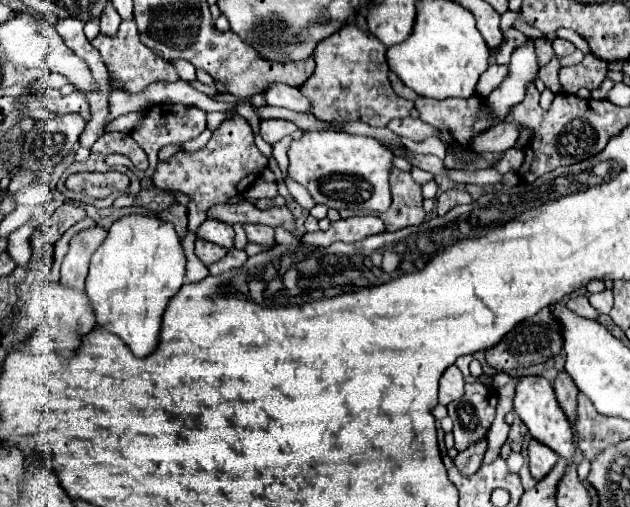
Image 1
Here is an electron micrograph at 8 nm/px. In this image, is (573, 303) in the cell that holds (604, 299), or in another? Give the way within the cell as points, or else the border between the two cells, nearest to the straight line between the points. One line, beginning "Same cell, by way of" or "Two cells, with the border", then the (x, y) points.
Two cells, with the border (587, 295), (590, 304), (599, 312), (599, 315)

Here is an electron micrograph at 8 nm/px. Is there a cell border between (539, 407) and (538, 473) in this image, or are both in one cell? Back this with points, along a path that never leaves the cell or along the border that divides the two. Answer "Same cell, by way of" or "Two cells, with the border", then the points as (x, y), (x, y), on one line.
Two cells, with the border (529, 438), (539, 440), (542, 444), (545, 444), (556, 452), (559, 458)

